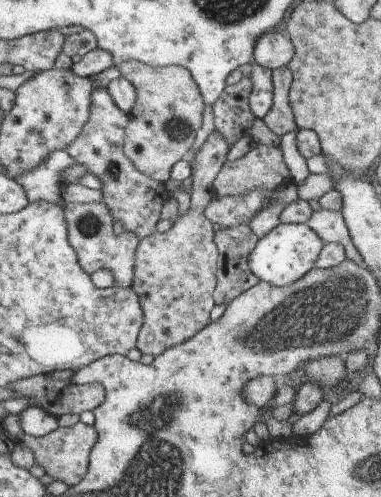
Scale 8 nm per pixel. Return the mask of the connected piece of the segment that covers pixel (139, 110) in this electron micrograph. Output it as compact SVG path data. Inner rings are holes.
M132 60L122 63L118 66L120 77L128 79L136 87L136 103L129 114L128 125L124 136L123 151L132 161L134 167L165 184L170 180L170 171L172 167L181 159L187 158L187 151L194 147L196 131L202 125L202 110L204 101L202 94L192 74L185 67L154 67L145 63Z

